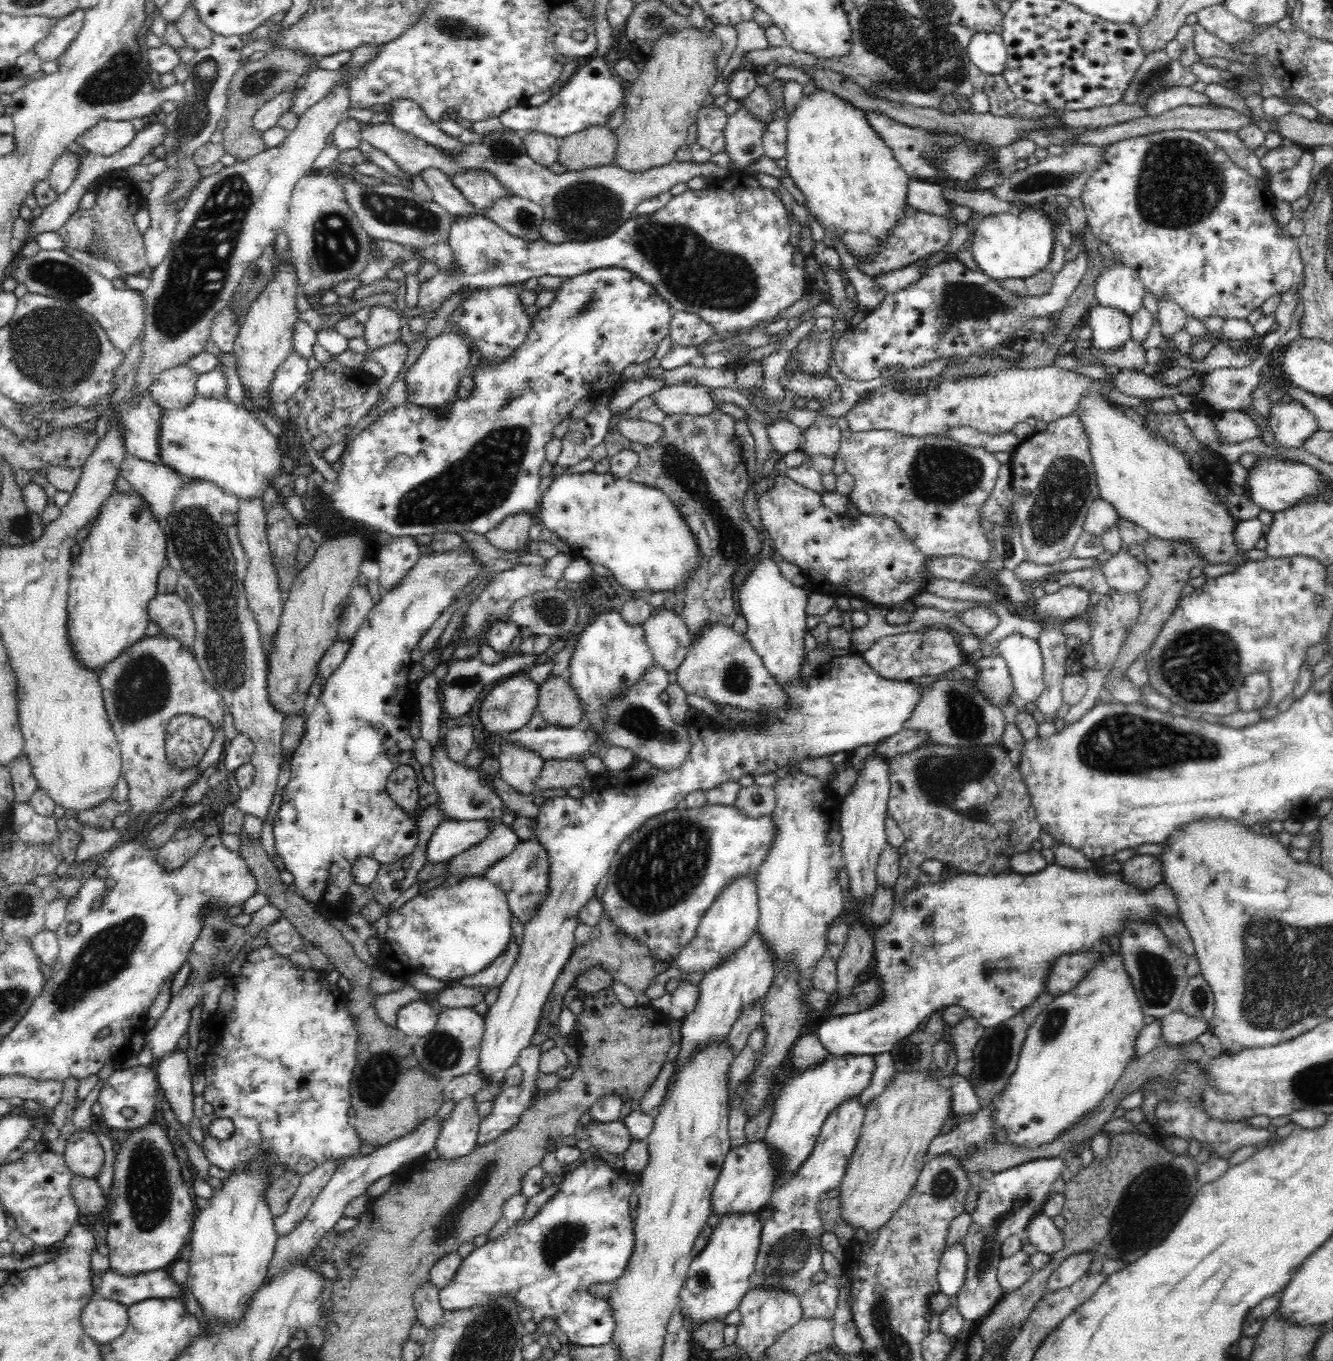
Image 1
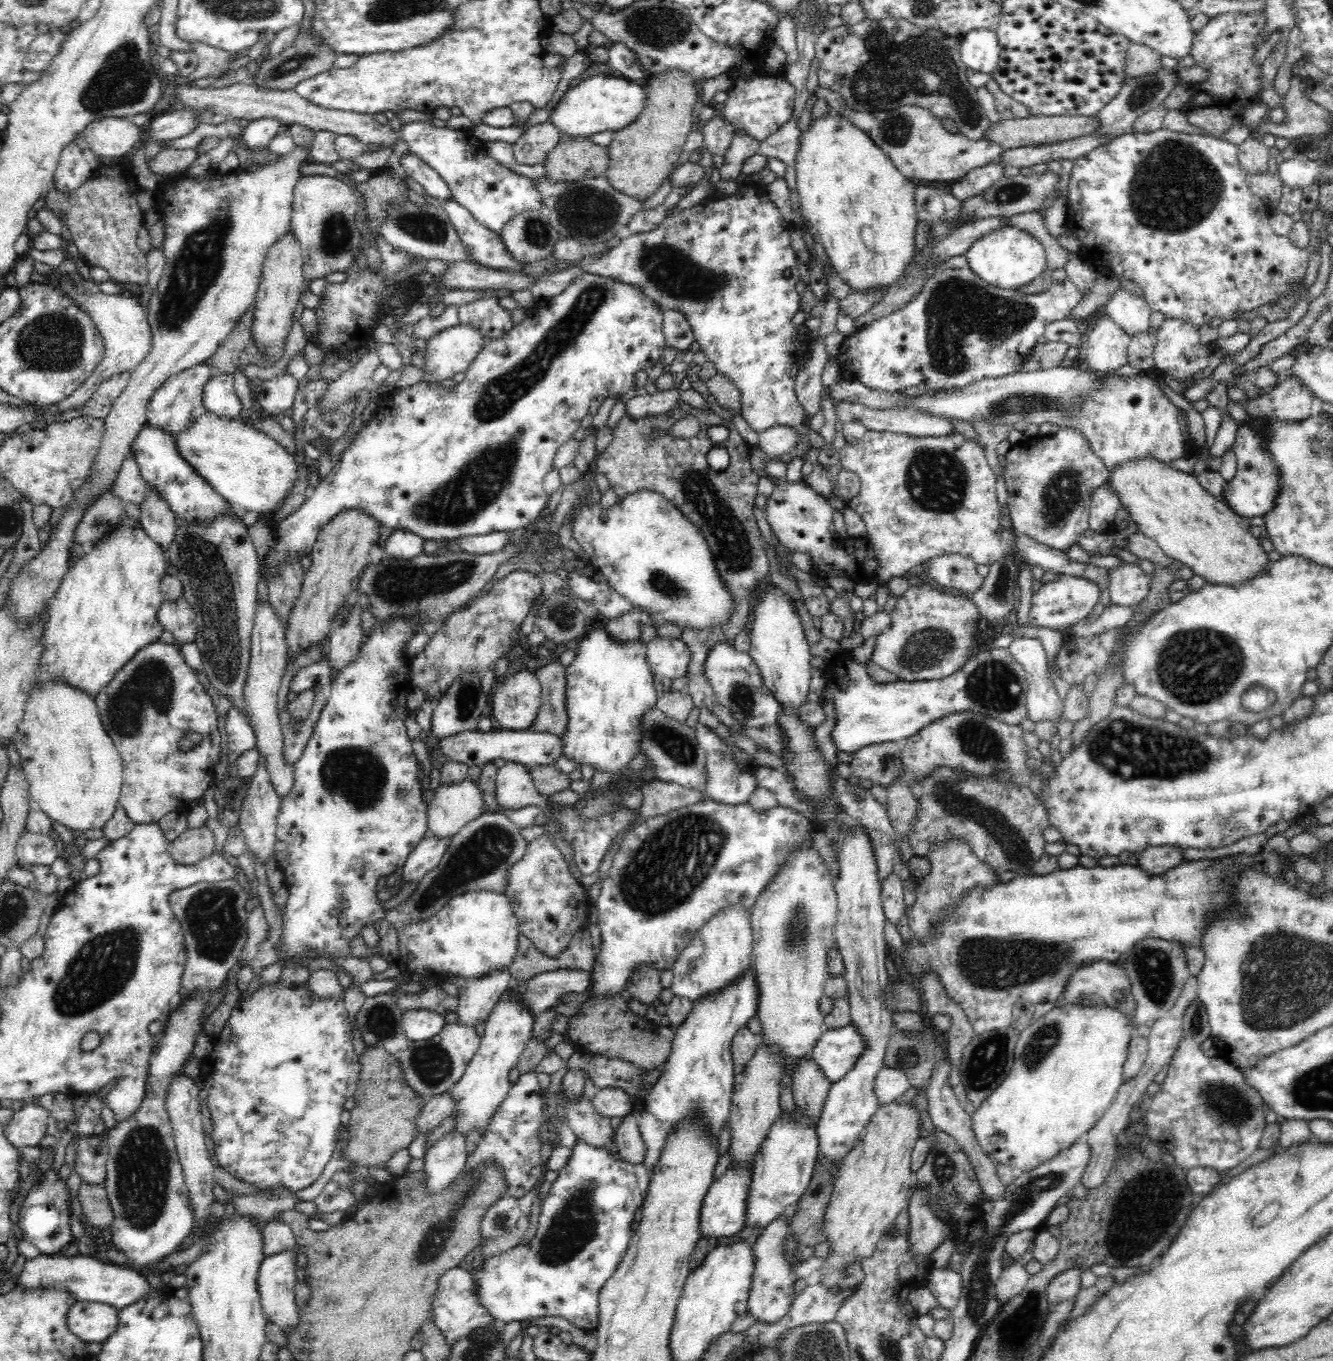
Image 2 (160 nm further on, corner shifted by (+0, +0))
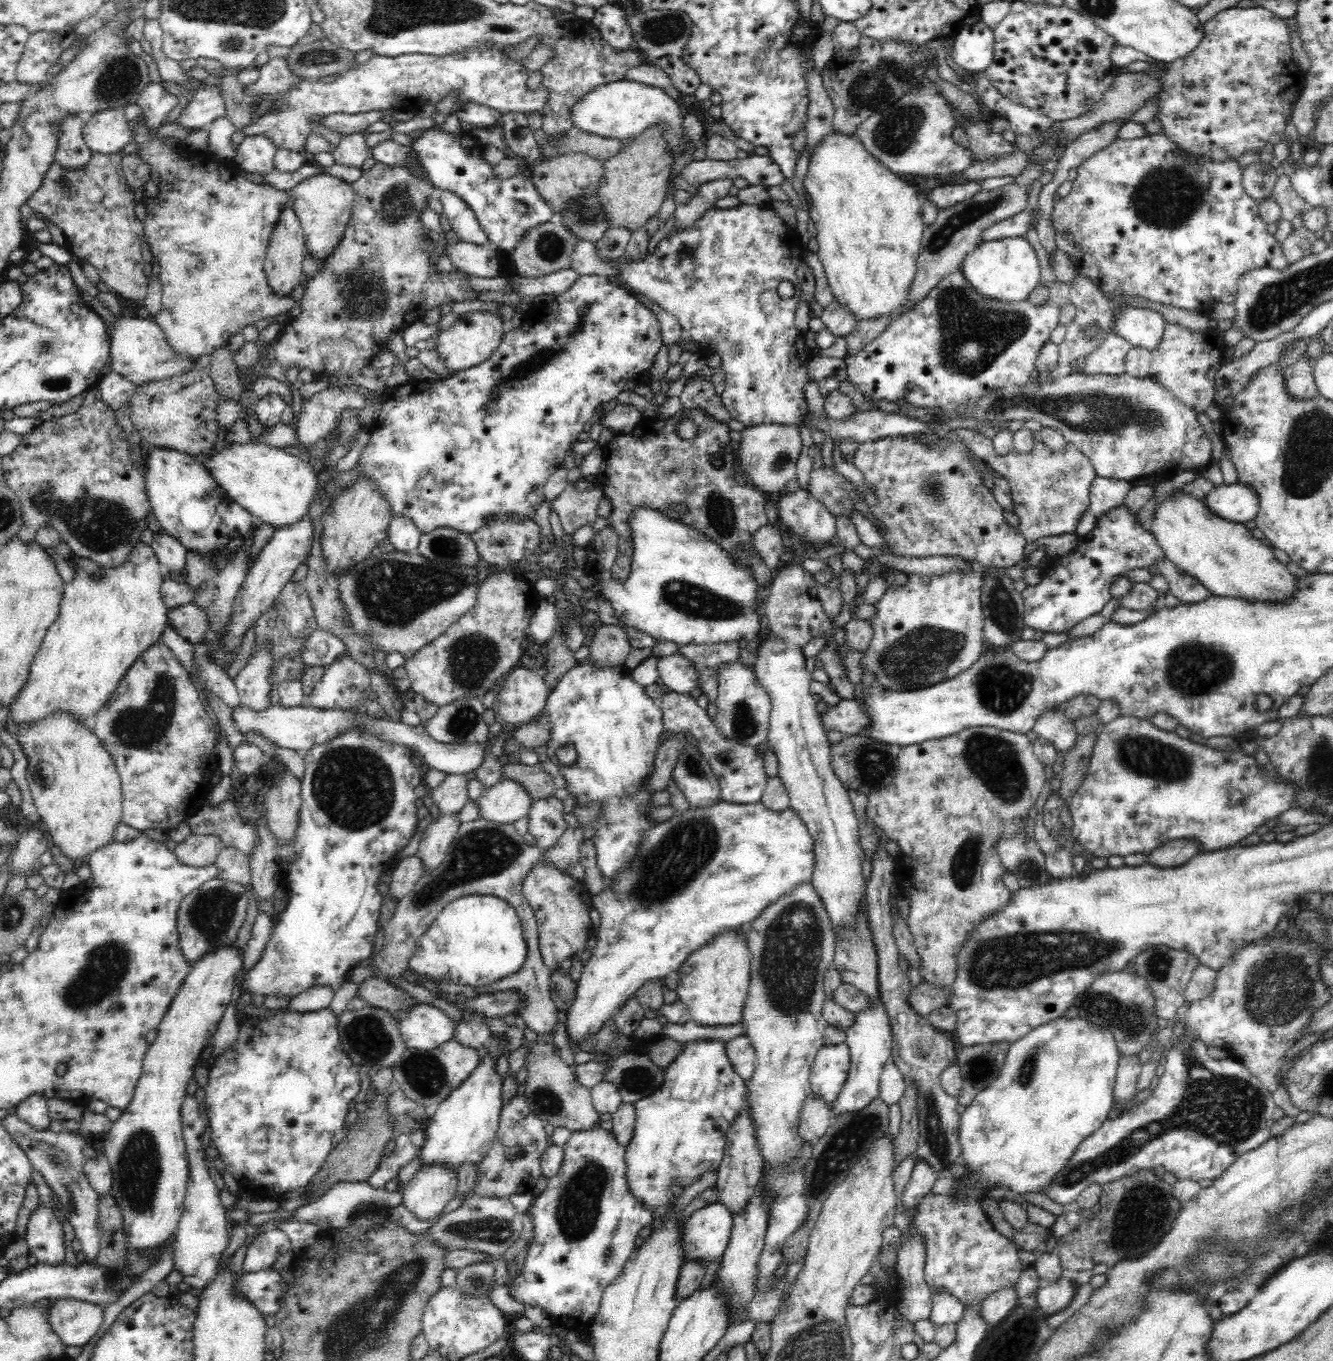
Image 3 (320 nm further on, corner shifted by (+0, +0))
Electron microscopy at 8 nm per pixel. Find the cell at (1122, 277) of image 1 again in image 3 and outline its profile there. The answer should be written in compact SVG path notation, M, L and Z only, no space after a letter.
M1128 307L1115 315L1114 332L1129 342L1131 347L1150 352L1160 346L1167 322L1154 310Z

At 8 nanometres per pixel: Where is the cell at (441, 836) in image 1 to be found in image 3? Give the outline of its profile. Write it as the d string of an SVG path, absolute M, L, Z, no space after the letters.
M408 856L399 861L388 882L390 898L400 902L415 888L415 884L423 876L424 866L418 856Z

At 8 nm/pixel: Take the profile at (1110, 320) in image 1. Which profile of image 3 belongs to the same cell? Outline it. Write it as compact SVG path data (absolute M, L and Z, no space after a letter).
M1115 332L1106 335L1106 340L1098 350L1086 358L1083 373L1090 376L1122 376L1125 373L1125 360L1131 345Z

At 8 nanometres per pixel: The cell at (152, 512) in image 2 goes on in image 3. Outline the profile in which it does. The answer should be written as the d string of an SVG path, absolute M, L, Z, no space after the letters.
M164 530L153 538L151 547L154 549L160 566L167 568L170 578L177 580L186 566L186 547Z

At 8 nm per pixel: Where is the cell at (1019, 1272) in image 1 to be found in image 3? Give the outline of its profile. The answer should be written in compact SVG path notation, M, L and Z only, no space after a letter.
M1008 1287L988 1295L981 1304L979 1314L989 1329L992 1329L1000 1326L1017 1306L1016 1291L1014 1287Z

